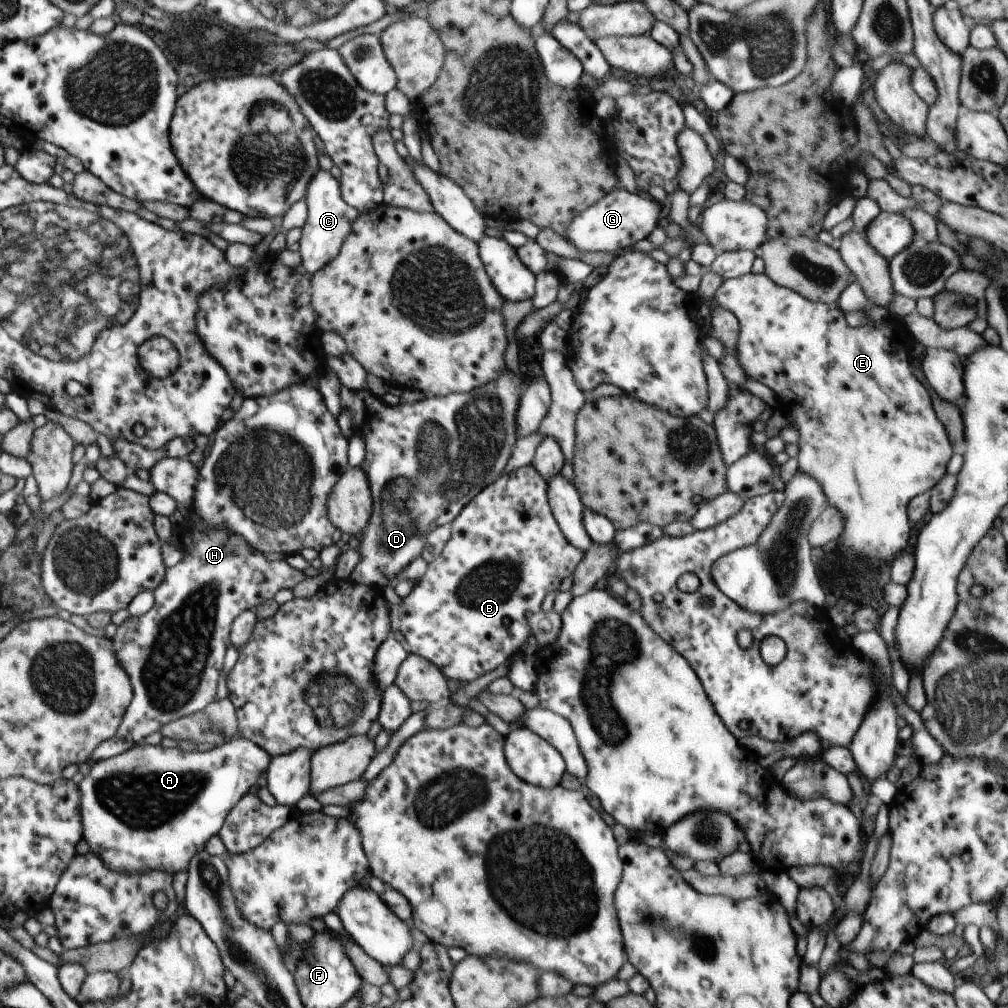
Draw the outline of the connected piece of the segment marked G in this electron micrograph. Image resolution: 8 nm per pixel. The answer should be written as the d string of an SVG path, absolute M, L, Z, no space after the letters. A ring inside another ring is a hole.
M618 182L610 194L578 214L568 224L568 230L563 236L579 251L619 252L640 240L648 239L652 230L658 227L663 212L661 204L649 195L632 194Z

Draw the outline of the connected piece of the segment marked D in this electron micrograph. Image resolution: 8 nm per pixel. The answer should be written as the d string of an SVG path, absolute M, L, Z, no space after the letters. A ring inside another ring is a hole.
M502 370L500 376L494 382L488 382L485 386L478 386L470 393L452 393L443 397L430 396L420 399L420 402L402 403L392 406L387 405L381 398L372 394L368 389L350 390L342 385L340 391L341 408L350 412L353 429L358 431L358 435L364 439L366 452L364 462L360 467L369 480L371 495L373 498L373 511L368 526L363 530L363 535L359 545L361 560L351 573L350 582L356 585L367 587L378 587L383 589L385 586L393 584L393 581L403 572L404 567L408 566L416 557L421 556L423 542L429 532L436 527L453 523L453 520L462 512L462 509L475 498L486 486L493 484L505 472L506 466L517 440L516 416L519 408L519 400L523 394L525 380L521 376L515 375L511 370Z

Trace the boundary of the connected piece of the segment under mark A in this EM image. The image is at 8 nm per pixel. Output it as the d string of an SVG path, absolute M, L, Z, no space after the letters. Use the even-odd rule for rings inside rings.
M237 736L228 743L216 747L200 748L193 752L184 752L179 748L164 748L162 745L152 746L137 745L132 746L130 750L118 754L116 757L111 757L102 761L97 761L91 764L90 772L80 784L78 790L80 791L80 814L82 815L82 822L84 826L84 840L87 842L92 854L100 856L100 860L104 862L104 866L108 866L110 870L118 870L118 872L128 872L128 874L136 874L142 870L164 870L168 874L175 875L180 871L186 871L191 863L191 859L205 849L207 843L216 835L219 834L220 828L223 828L226 816L232 811L232 808L240 802L240 798L250 792L252 786L258 784L260 776L267 773L270 765L271 757L260 749L260 746L254 744L250 740Z

